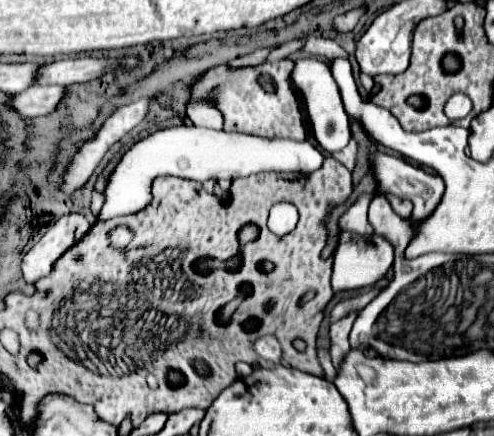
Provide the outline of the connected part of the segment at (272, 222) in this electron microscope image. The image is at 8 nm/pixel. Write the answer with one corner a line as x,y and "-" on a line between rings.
278,202
270,208
268,228
276,236
284,236
284,234
292,232
296,228
296,222
298,222
298,212
290,202

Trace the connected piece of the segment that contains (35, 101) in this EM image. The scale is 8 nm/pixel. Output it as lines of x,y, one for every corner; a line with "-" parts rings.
30,86
30,90
12,96
8,106
22,118
46,116
56,108
62,94
64,88
60,86

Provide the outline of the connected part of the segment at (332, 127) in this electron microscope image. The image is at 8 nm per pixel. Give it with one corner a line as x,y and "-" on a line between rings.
298,58
294,62
294,70
292,70
290,78
292,78
292,84
296,86
296,90
300,92
300,98
306,106
306,116
308,116
312,134
314,134
316,142
320,144
320,148
328,154
342,150
350,140
350,118
344,110
340,90
330,74
328,64
322,60
316,60
316,58

